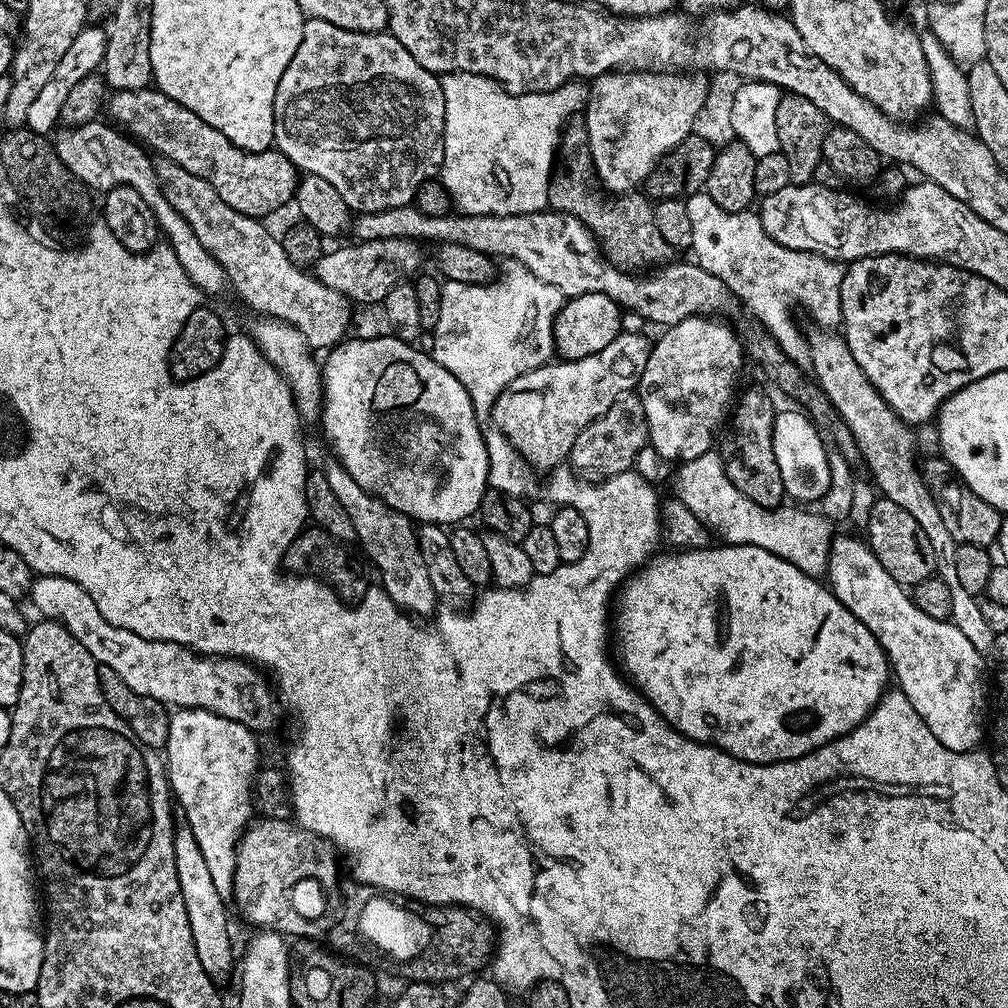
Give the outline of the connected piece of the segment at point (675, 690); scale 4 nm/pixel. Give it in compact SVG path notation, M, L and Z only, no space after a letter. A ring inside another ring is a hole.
M720 542L717 545L717 548L709 546L668 550L665 556L653 555L647 564L637 568L624 581L614 600L614 656L619 667L626 673L627 679L655 708L656 713L684 736L689 736L700 744L721 748L734 758L757 766L777 764L783 760L805 756L806 753L821 748L823 744L854 731L879 704L881 696L890 684L888 656L874 638L874 634L870 634L870 630L866 630L866 626L862 626L862 622L858 622L858 618L854 618L854 614L850 614L850 610L846 610L846 606L838 602L831 587L825 586L817 577L808 576L798 570L798 566L778 558L778 554L770 554L769 550L752 544L734 545ZM720 600L724 603L724 633L720 633Z

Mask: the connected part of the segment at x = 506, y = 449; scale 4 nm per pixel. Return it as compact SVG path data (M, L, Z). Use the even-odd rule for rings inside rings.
M515 262L505 263L498 278L489 284L468 285L456 281L444 284L442 314L438 314L438 326L430 332L430 354L438 366L446 366L470 394L486 442L489 489L521 498L528 496L528 487L532 484L528 477L530 465L516 453L516 447L504 437L502 430L498 430L492 417L492 404L514 378L553 359L552 328L565 301L564 292L558 290L558 286L542 282L542 278L530 274L526 266Z

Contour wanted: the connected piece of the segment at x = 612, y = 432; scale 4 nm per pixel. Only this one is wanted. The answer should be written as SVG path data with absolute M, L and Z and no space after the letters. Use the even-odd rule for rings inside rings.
M629 394L618 398L606 414L602 414L578 438L572 447L570 467L577 476L591 480L604 480L614 474L629 471L635 465L636 455L649 443L646 410L642 410L639 395Z

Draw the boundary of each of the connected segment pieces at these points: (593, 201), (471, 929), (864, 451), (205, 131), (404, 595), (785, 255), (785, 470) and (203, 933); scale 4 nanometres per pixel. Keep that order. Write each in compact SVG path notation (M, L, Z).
M583 115L571 116L565 122L564 131L560 134L558 164L559 175L548 188L548 193L556 196L556 200L548 201L549 209L569 213L583 222L612 264L625 270L644 270L647 264L663 266L673 259L674 249L668 245L666 238L662 238L662 234L658 234L656 213L647 195L633 190L611 197L611 201L604 196L592 196L598 180L594 175L588 127L584 124Z
M428 906L423 909L422 919L428 927L426 946L413 960L403 965L402 972L412 982L441 982L456 980L467 972L476 972L489 963L494 952L494 928L481 913L459 906Z
M828 330L821 331L824 332L822 334L816 334L812 338L809 337L808 340L808 349L807 349L807 356L810 356L810 364L814 370L814 374L821 386L819 388L821 390L821 393L825 395L828 399L829 404L832 406L833 411L835 412L835 415L841 420L841 423L845 424L847 428L851 431L852 434L852 440L856 444L856 449L858 451L859 456L861 455L865 464L868 466L868 470L870 472L869 477L871 478L871 481L873 482L873 485L875 486L875 489L885 498L892 502L895 502L898 504L898 506L901 506L908 514L911 514L914 516L914 520L918 522L918 526L922 526L922 530L926 532L926 538L930 541L930 546L934 548L934 556L935 556L935 562L936 562L936 569L937 569L937 575L939 575L948 585L950 588L950 594L951 594L951 621L953 624L958 626L959 630L962 632L962 634L965 635L967 639L971 643L973 643L974 648L981 652L981 654L989 653L993 646L993 638L995 636L995 632L993 628L990 626L988 622L984 619L982 615L982 610L980 608L981 603L977 600L977 597L974 597L968 593L966 593L966 590L962 589L962 586L959 585L959 579L958 579L958 570L955 569L954 563L957 562L957 546L958 541L953 537L952 534L950 534L950 530L946 527L946 522L942 519L942 514L940 507L937 506L935 493L932 491L931 487L929 486L929 483L925 480L925 477L923 476L923 473L921 472L921 469L918 465L918 460L916 464L916 436L914 434L915 429L911 426L905 423L903 419L895 411L893 411L892 407L884 400L882 399L881 395L878 394L876 387L870 383L869 379L866 378L864 373L861 370L861 367L858 366L858 362L854 360L854 356L850 354L850 348L848 346L848 343L845 342L843 335L840 335L839 333L836 334L830 334L828 333Z
M152 86L137 92L113 91L107 97L107 106L113 125L119 126L157 157L172 160L182 170L190 170L190 174L198 174L210 182L226 206L247 216L265 218L283 204L293 203L298 170L279 150L247 152L234 146L222 130L214 130L210 122L202 122L198 114L186 110L186 106Z
M335 458L329 460L329 464L323 465L322 468L326 474L326 482L330 482L335 496L338 497L338 503L345 508L350 522L354 522L358 544L364 547L365 554L376 563L376 568L380 571L381 578L384 579L382 581L384 591L405 612L415 614L420 618L431 617L437 611L438 597L432 589L426 565L419 552L417 529L413 521L383 504L379 498L362 486L358 486L358 482L350 478L350 474L340 465L339 460Z
M706 190L696 193L691 201L694 238L690 249L695 263L710 274L722 278L737 301L748 304L752 316L764 328L769 328L777 344L789 358L803 353L806 340L800 337L792 321L792 307L796 300L816 315L820 326L828 326L840 315L840 291L846 268L841 261L813 252L790 250L770 238L762 230L762 222L755 211L728 212Z
M780 412L775 413L772 422L772 441L774 442L774 458L778 462L778 470L782 474L784 491L789 497L793 496L793 501L808 502L804 500L816 500L819 496L824 496L828 488L833 487L832 483L832 461L830 452L824 449L824 440L820 437L818 429L812 425L814 422L811 415L803 416L800 412Z
M180 814L175 817L173 825L175 866L178 871L179 892L182 894L186 905L187 918L190 921L191 937L194 938L195 953L198 954L198 962L202 963L202 968L208 976L214 980L224 977L234 968L234 956L232 960L232 942L228 930L228 912L224 904L225 897L214 885L214 878L211 877L210 870L207 869L206 858L202 855L202 850L198 847L194 832L189 826L189 822Z

